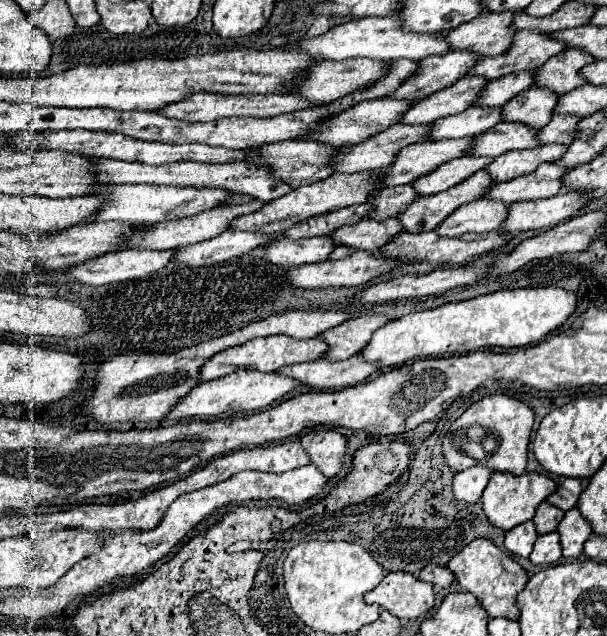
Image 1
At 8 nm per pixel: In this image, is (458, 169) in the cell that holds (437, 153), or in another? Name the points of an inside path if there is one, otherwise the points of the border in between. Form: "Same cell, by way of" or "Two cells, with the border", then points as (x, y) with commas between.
Two cells, with the border (413, 183), (421, 178), (421, 176), (434, 172), (441, 164), (470, 155)

